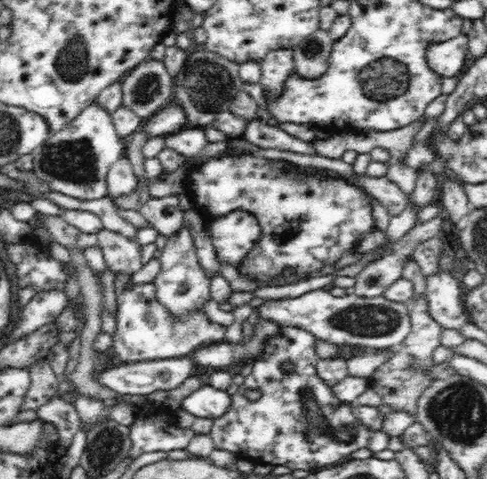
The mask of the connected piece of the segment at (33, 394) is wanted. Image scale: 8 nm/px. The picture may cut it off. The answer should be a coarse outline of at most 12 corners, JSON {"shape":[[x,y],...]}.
{"shape":[[44,359],[28,367],[31,385],[20,411],[57,396],[58,380]]}

